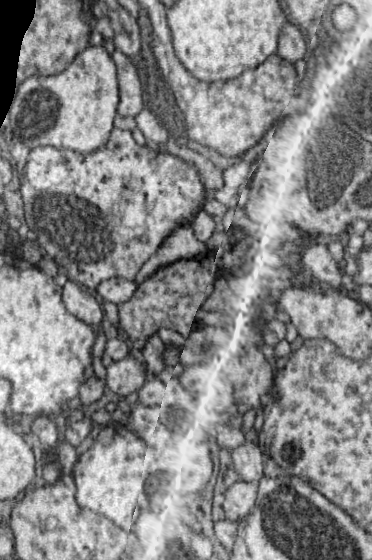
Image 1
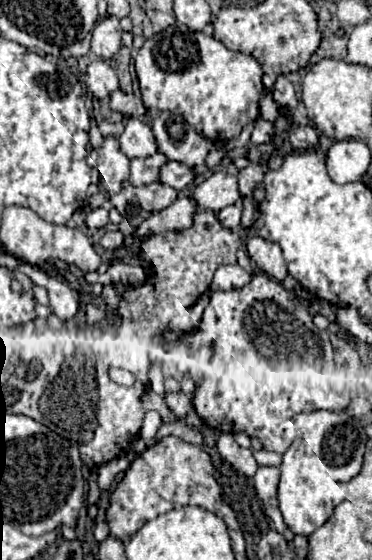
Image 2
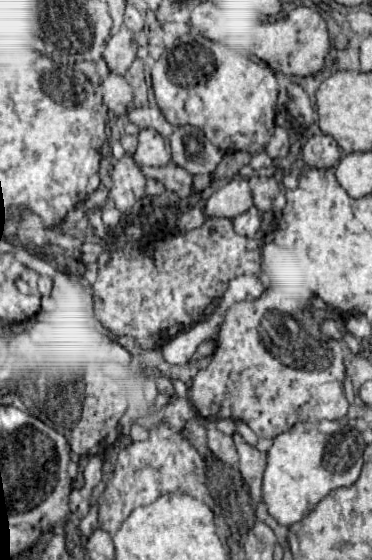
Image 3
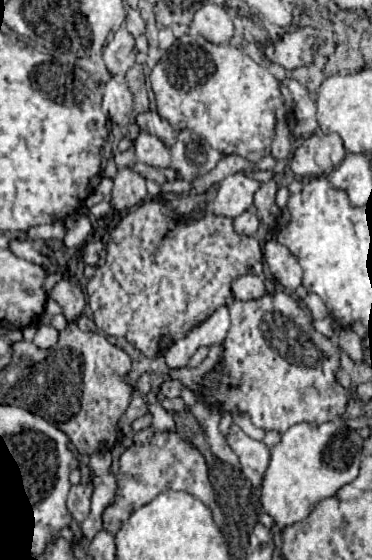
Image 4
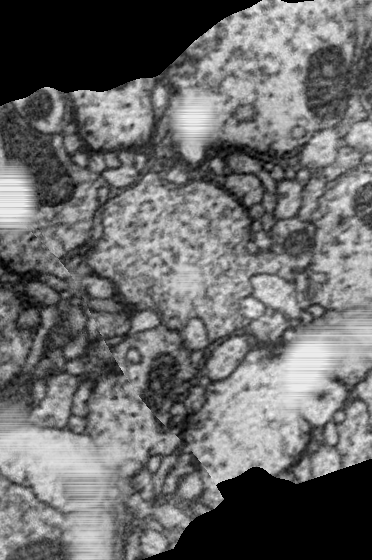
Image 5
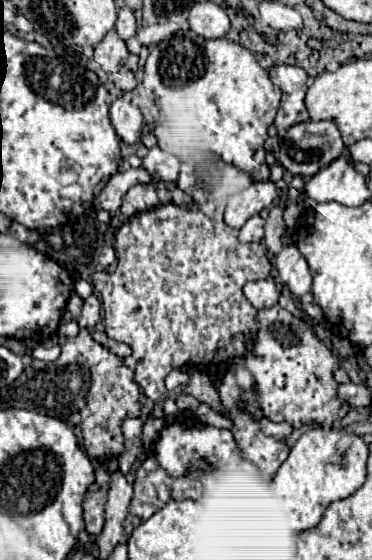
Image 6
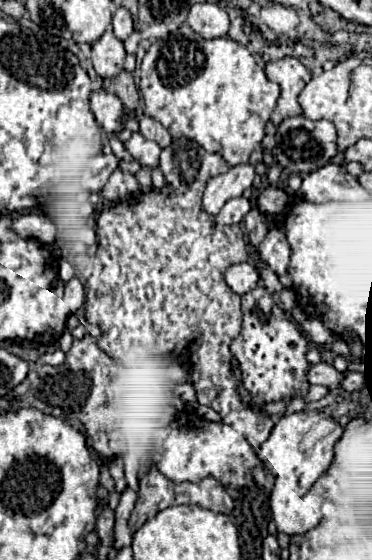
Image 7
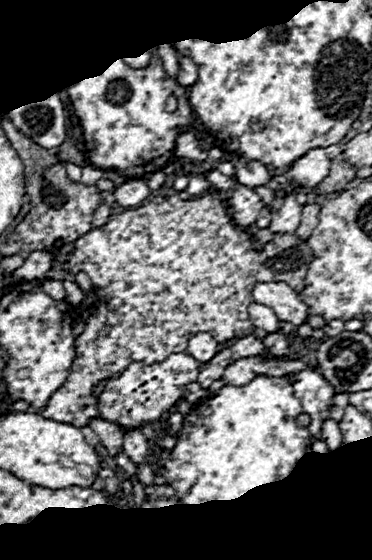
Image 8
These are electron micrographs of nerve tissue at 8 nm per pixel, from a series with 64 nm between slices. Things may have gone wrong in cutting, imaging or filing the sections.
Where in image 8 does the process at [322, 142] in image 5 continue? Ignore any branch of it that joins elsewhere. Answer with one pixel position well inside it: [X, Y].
[309, 170]

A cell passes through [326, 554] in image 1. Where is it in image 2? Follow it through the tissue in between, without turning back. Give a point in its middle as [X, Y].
[51, 8]

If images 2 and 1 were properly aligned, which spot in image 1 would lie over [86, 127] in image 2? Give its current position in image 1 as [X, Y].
[267, 411]

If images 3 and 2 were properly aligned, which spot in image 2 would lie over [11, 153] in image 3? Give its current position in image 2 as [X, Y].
[12, 161]

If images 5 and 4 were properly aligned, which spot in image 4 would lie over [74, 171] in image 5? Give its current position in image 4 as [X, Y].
[57, 347]

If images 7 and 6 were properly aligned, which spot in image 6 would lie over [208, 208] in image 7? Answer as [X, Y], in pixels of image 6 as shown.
[229, 225]

